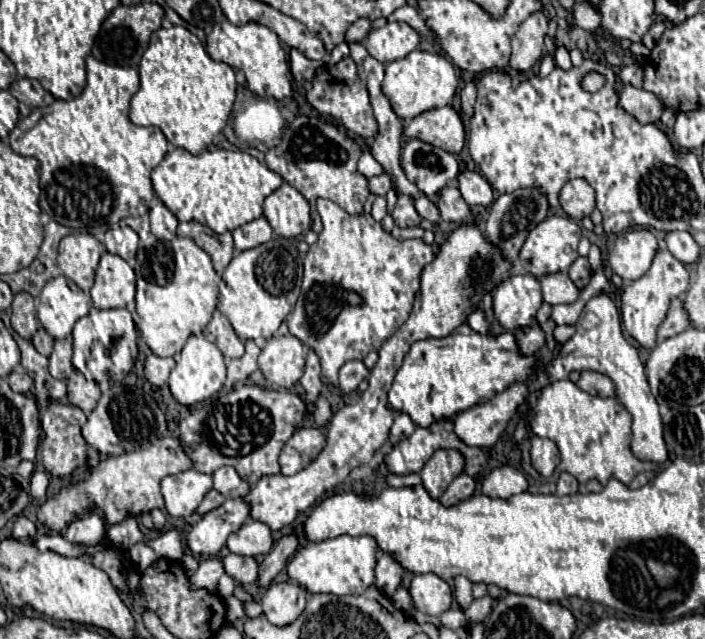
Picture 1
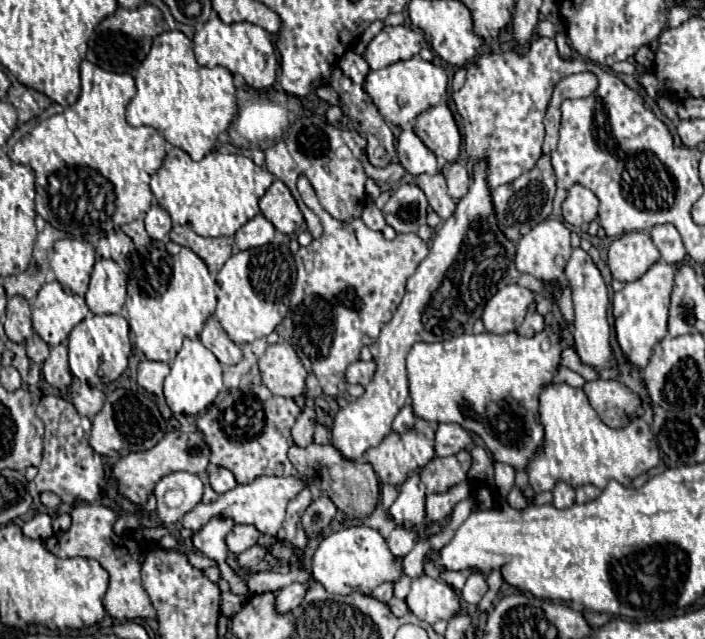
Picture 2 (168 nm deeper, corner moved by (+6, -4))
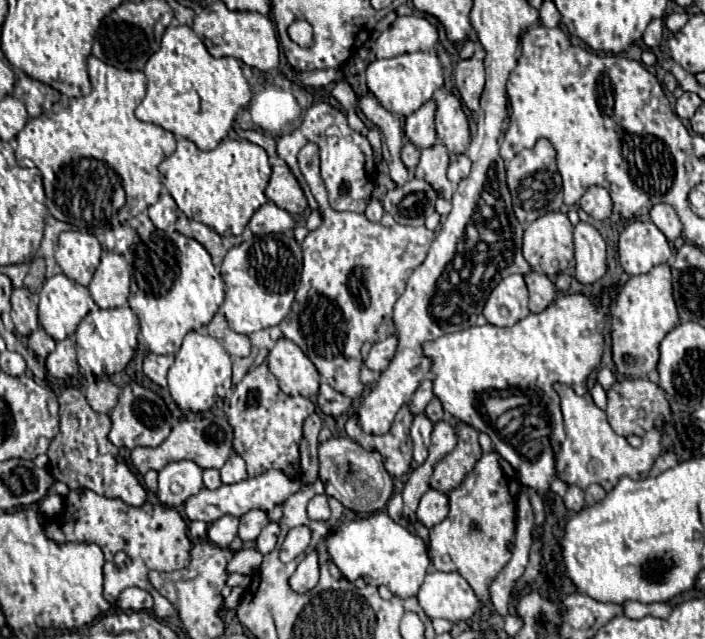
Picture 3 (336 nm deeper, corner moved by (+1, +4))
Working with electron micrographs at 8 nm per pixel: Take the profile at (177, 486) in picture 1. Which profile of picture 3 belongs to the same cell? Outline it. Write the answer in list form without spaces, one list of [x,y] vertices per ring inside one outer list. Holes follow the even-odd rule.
[[[190,460],[170,462],[158,472],[158,498],[170,508],[182,506],[190,496],[198,494],[202,486],[202,470]],[[174,486],[178,486],[180,492],[172,492]]]

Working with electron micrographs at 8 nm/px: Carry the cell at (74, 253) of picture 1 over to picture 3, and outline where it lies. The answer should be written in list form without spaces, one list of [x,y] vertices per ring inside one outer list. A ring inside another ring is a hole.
[[[84,232],[60,234],[60,244],[56,248],[56,262],[70,280],[88,286],[96,266],[100,264],[100,254],[102,248],[94,234]]]

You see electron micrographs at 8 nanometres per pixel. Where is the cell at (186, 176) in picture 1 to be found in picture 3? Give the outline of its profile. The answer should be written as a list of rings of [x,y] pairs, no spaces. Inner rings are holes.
[[[178,138],[176,152],[166,158],[158,170],[162,184],[168,188],[178,208],[190,220],[206,224],[220,236],[242,234],[250,216],[268,202],[264,196],[272,174],[268,156],[264,148],[246,140],[226,138],[214,150],[202,152],[194,142]]]

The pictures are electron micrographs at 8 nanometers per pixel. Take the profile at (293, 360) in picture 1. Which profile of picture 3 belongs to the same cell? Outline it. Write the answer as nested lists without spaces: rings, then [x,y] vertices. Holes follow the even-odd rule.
[[[288,338],[276,340],[268,354],[268,368],[278,378],[284,394],[314,396],[318,394],[320,374],[306,354]]]

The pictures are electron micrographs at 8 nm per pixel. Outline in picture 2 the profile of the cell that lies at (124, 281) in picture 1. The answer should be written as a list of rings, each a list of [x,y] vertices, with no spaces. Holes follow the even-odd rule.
[[[97,258],[91,274],[91,284],[85,294],[87,306],[93,314],[121,314],[127,297],[127,274],[117,262]]]

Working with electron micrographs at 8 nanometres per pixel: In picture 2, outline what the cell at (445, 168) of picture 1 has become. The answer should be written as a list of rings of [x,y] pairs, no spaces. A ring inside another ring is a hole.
[[[407,128],[399,134],[397,156],[401,166],[413,176],[439,172],[437,158],[433,156],[433,152],[429,152],[429,148],[425,148],[425,144],[421,144],[421,138],[413,132],[413,128]]]

